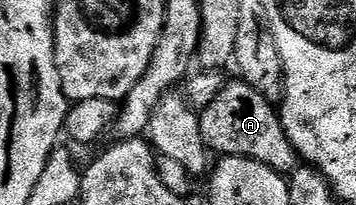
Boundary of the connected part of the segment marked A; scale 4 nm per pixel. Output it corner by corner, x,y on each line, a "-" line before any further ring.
235,79
235,82
224,84
219,93
210,98
207,110
202,110
199,118
199,126
203,132
203,141
207,144
208,150
219,152
219,155
233,157
249,157
254,161
261,161
269,168
277,172
290,175
295,172
300,164
301,158
293,147
289,135
283,126
283,118
280,110
270,105
268,94
257,91
253,86
248,85
242,79

